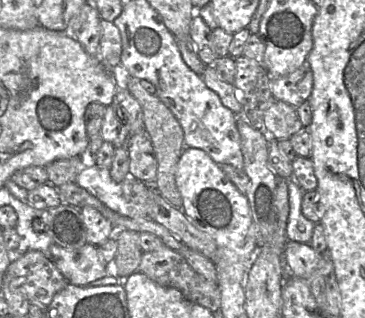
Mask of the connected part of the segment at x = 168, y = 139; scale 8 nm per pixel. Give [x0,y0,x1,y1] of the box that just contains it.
[122,77,185,209]

